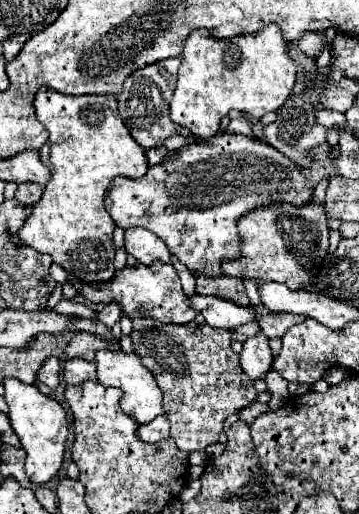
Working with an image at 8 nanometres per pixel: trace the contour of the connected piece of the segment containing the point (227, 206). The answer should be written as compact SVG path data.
M217 134L211 138L211 142L199 140L199 142L193 142L185 148L177 150L177 154L173 154L173 158L167 158L161 164L151 166L143 178L117 176L107 190L105 208L119 228L141 226L141 228L147 228L153 234L157 234L167 244L169 252L175 254L189 270L219 276L221 260L239 256L239 238L237 238L239 216L243 216L243 212L249 212L251 208L263 206L265 202L267 204L271 204L271 202L305 204L307 200L311 200L313 188L317 186L317 182L321 178L339 174L337 166L335 166L335 158L329 158L329 154L331 154L329 144L315 148L311 168L299 170L279 150L271 148L265 142L259 142L251 136Z

